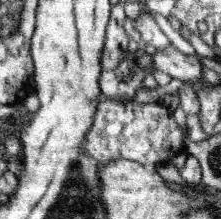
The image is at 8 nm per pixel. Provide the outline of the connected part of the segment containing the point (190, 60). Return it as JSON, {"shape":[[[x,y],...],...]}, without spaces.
{"shape":[[[171,43],[163,49],[157,49],[152,55],[151,70],[164,71],[172,79],[180,79],[180,81],[201,81],[203,77],[201,67],[198,55],[184,55]]]}

